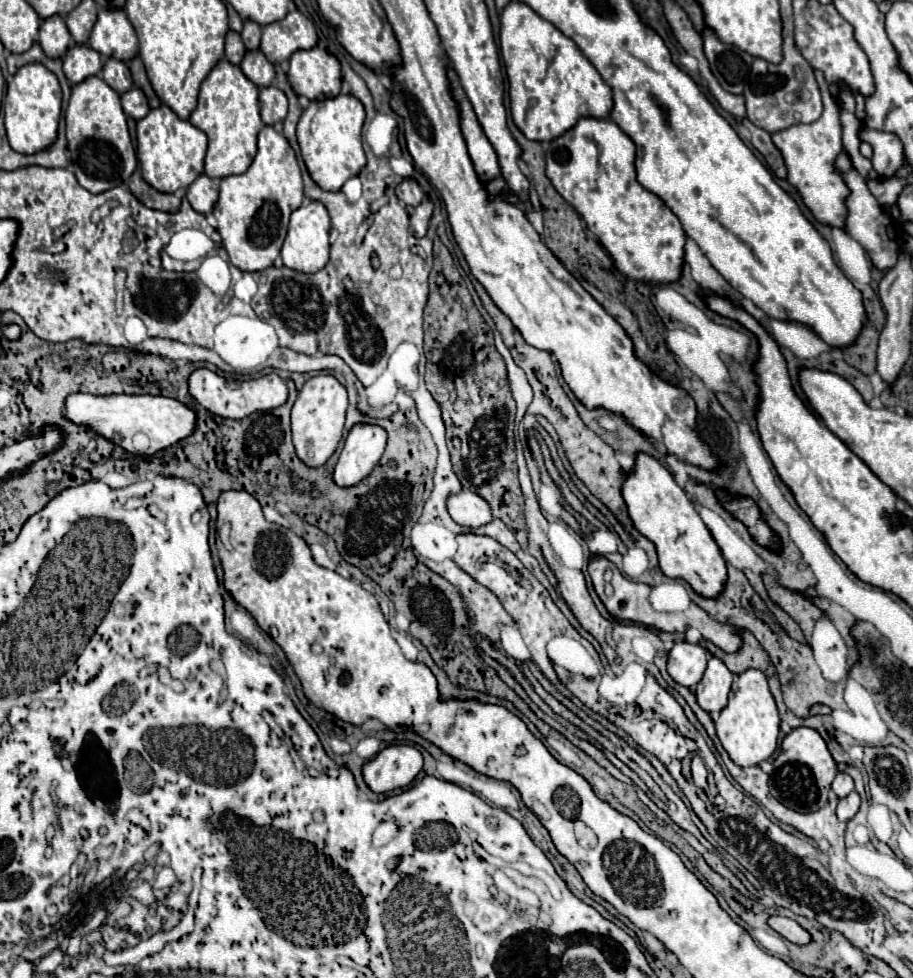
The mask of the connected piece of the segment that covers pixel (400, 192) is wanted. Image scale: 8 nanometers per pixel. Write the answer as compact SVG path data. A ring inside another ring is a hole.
M406 178L398 184L396 196L400 200L404 200L408 206L418 206L422 202L422 199L425 198L425 193L416 180Z

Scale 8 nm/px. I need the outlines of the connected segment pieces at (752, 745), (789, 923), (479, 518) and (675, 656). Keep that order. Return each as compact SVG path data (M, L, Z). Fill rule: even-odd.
M746 670L738 674L738 680L734 678L728 706L716 720L716 732L724 750L738 766L756 766L774 754L778 746L780 716L766 676L760 670Z
M772 916L768 920L768 924L770 924L770 928L774 928L780 936L784 936L792 944L804 946L804 944L812 942L812 936L796 920L790 920L786 916Z
M462 490L458 494L452 494L446 504L448 504L448 512L450 512L452 520L462 526L478 528L478 526L488 524L492 520L488 502L470 490Z
M676 642L668 654L668 674L674 682L694 688L704 676L708 662L708 650L700 644Z

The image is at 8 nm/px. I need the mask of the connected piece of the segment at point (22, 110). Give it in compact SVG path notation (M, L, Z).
M30 62L18 68L4 96L4 122L10 146L20 154L34 154L48 148L56 140L60 110L62 90L56 74L40 62Z

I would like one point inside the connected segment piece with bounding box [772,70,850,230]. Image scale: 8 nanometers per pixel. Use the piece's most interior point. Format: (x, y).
(810, 150)

